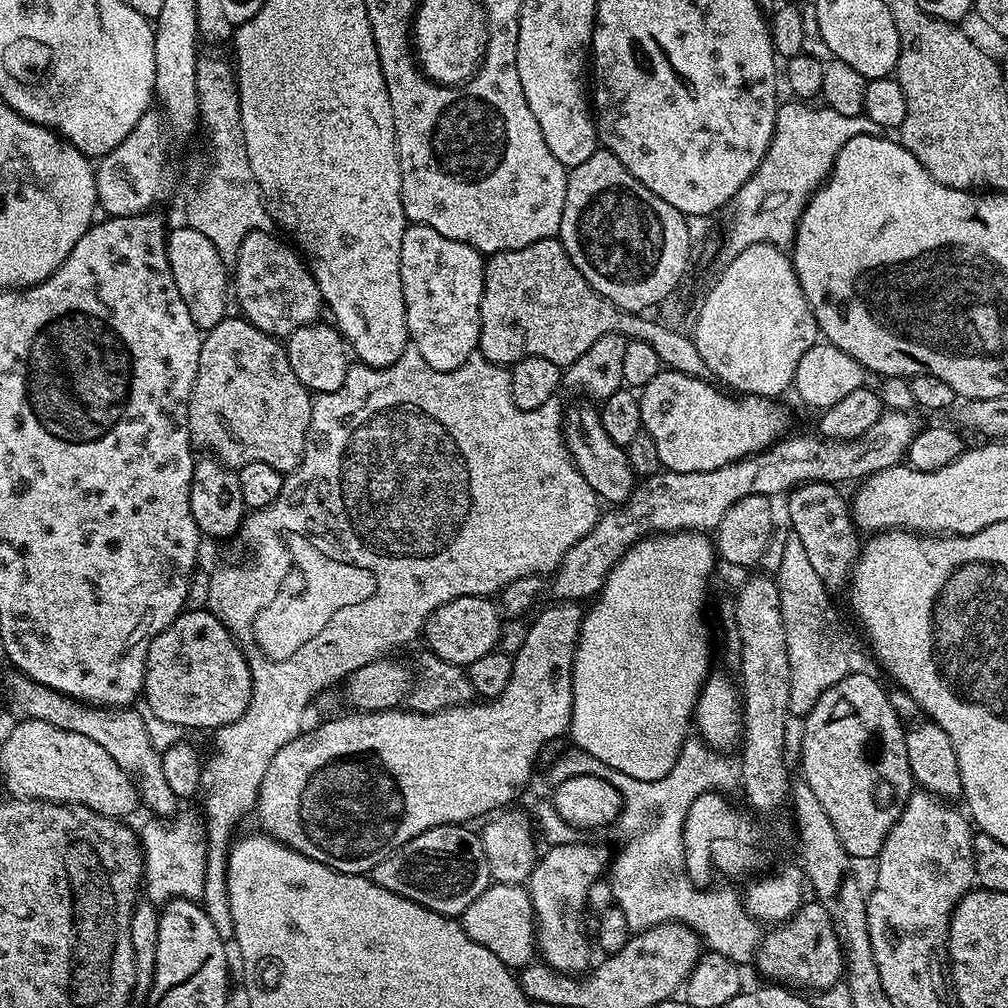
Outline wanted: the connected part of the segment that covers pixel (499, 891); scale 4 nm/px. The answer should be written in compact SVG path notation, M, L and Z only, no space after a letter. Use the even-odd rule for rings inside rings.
M489 883L488 889L470 906L466 906L462 923L466 934L474 942L486 946L507 968L519 970L533 963L538 952L536 942L536 916L532 913L532 900L527 887L519 884Z

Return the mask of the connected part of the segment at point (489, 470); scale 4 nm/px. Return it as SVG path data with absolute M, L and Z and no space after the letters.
M414 346L405 347L404 353L398 358L398 362L394 362L388 368L368 368L359 362L353 363L349 367L346 374L346 380L342 382L342 386L337 392L321 392L312 397L312 426L310 435L304 445L304 457L300 459L300 464L293 472L287 473L284 478L284 485L278 494L278 498L274 498L274 502L265 508L258 508L249 511L244 517L242 525L242 537L248 543L248 548L252 551L252 557L245 564L228 564L225 568L220 568L217 572L213 571L210 575L210 592L207 602L207 611L215 614L222 622L222 626L226 626L231 632L234 639L238 642L243 642L245 645L253 644L256 647L256 652L249 651L247 653L248 665L250 666L250 678L252 679L252 693L250 694L250 702L248 709L242 714L240 720L230 722L226 726L215 729L212 744L216 747L216 756L212 756L203 761L200 769L200 792L204 796L204 816L205 820L202 823L202 829L205 834L206 846L206 870L202 878L202 894L199 898L199 903L204 909L206 918L210 918L210 923L213 924L214 930L218 930L218 938L222 938L225 942L231 941L234 937L234 918L230 914L230 894L228 893L228 849L232 846L232 841L237 835L236 827L240 824L240 819L244 815L251 813L256 806L256 798L258 790L262 784L262 778L266 774L266 766L270 766L270 758L274 758L274 754L278 754L278 750L282 750L282 746L286 746L293 738L299 736L304 724L304 711L308 708L308 703L323 690L327 684L332 684L343 681L354 670L358 670L367 664L373 664L376 660L385 659L395 648L400 648L403 644L408 644L412 639L419 637L424 630L424 624L428 621L434 609L442 606L446 602L450 602L454 598L462 598L463 596L486 596L491 597L493 594L498 594L510 582L514 582L518 578L526 578L527 576L535 576L537 574L547 573L549 570L555 569L560 563L561 557L564 556L566 550L570 546L574 546L574 542L578 542L586 534L590 534L593 526L600 521L602 515L602 504L598 499L594 490L590 490L590 485L587 484L586 478L582 478L582 474L572 465L572 455L568 452L568 447L564 445L564 437L562 435L562 407L560 408L559 399L553 398L544 403L538 410L518 410L514 406L514 402L510 398L510 378L508 377L509 369L507 367L491 364L485 356L473 354L462 367L453 372L439 372L434 370L422 358L422 354L418 354L418 350Z

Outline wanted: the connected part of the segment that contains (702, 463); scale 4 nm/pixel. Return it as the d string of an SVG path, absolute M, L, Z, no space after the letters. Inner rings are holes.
M662 370L639 393L643 431L654 442L661 465L667 471L718 470L743 456L764 451L785 435L788 416L783 406L776 404L780 402L766 396L737 398L719 390L724 391L715 383Z

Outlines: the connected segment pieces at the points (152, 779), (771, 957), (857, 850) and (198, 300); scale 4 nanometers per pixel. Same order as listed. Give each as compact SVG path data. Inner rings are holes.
M16 674L13 677L12 708L17 712L17 717L26 720L50 722L50 726L55 728L74 730L78 734L86 734L86 738L98 742L98 746L102 746L106 750L106 754L110 754L110 758L114 758L114 762L118 762L118 766L122 766L122 770L126 770L126 774L132 779L132 784L136 787L136 795L143 807L145 804L156 816L172 816L175 814L178 798L174 794L174 790L170 790L170 785L162 774L161 753L154 746L154 742L150 742L150 734L146 734L146 722L142 722L139 711L133 710L131 707L113 710L85 704L78 700L72 700L68 696L63 696L60 692L50 690L46 686L34 682L29 676Z
M818 902L801 904L800 909L789 920L769 927L761 935L756 956L758 959L754 968L768 979L765 981L791 986L796 990L823 990L834 987L841 983L844 976L844 955L834 934L830 914L826 914L826 910Z
M854 673L830 686L818 698L817 704L804 716L805 734L798 768L804 772L802 778L814 790L822 810L834 822L838 842L848 851L853 861L871 861L879 856L886 834L898 822L909 796L914 791L914 781L910 774L910 762L906 758L906 726L890 704L889 689L880 685L881 681L866 673Z
M187 224L180 228L172 229L167 233L167 261L170 262L174 282L177 283L178 294L186 305L196 325L202 332L213 329L218 322L227 317L226 298L230 294L230 274L227 263L210 238L194 230Z

